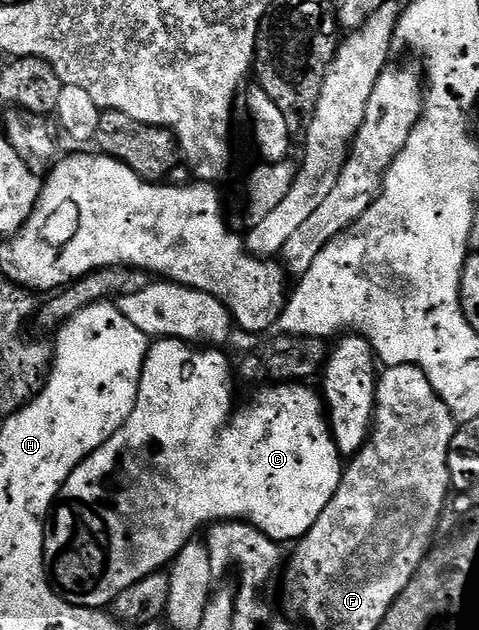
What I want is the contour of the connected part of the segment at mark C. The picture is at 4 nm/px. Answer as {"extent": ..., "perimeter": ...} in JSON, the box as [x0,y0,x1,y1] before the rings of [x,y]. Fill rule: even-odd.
{"extent":[44,338,345,610],"perimeter":[[[163,338],[157,339],[155,343],[149,347],[148,356],[144,359],[144,365],[142,366],[142,378],[140,379],[140,389],[138,390],[138,398],[136,399],[136,405],[134,410],[130,414],[130,418],[115,432],[114,435],[98,450],[94,450],[81,462],[81,464],[75,468],[70,474],[70,478],[66,478],[66,482],[60,487],[60,495],[50,513],[50,523],[47,525],[44,534],[44,558],[50,565],[50,576],[54,581],[55,587],[58,589],[61,596],[68,601],[69,604],[74,604],[78,608],[94,608],[97,610],[104,610],[111,605],[113,600],[118,598],[118,594],[122,594],[124,590],[134,586],[136,582],[142,578],[146,578],[150,574],[167,569],[171,565],[172,561],[176,559],[176,555],[180,553],[184,547],[187,546],[189,540],[193,539],[197,535],[196,531],[200,527],[203,529],[205,526],[211,525],[213,522],[219,522],[222,520],[239,520],[241,522],[247,522],[253,524],[258,531],[262,534],[269,536],[273,542],[280,542],[280,540],[292,540],[291,542],[299,541],[301,536],[304,536],[309,530],[312,529],[314,524],[318,522],[318,518],[330,501],[334,498],[334,494],[338,490],[340,480],[344,476],[345,465],[342,463],[342,457],[340,451],[336,449],[336,439],[332,437],[332,433],[328,427],[328,417],[326,415],[326,405],[319,395],[316,396],[310,389],[304,388],[303,383],[300,382],[280,382],[275,386],[264,386],[259,389],[260,392],[252,401],[249,402],[245,408],[240,408],[232,416],[232,372],[234,376],[234,368],[228,365],[228,360],[223,356],[223,351],[220,350],[204,350],[208,352],[199,352],[199,347],[193,346],[191,343],[183,340],[165,340]]]}

